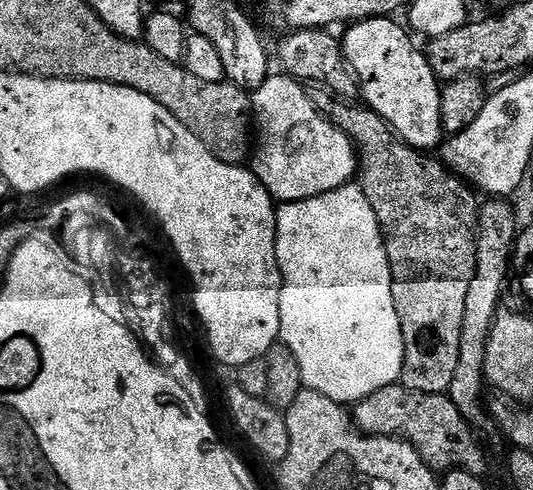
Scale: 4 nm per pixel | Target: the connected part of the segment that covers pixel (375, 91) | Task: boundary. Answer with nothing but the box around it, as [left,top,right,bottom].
[343,16,443,150]

